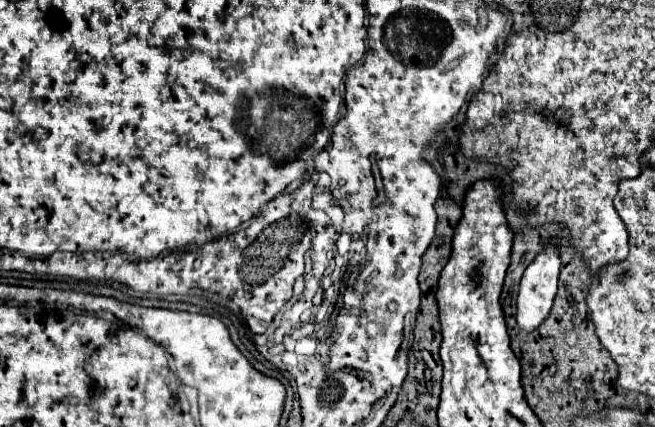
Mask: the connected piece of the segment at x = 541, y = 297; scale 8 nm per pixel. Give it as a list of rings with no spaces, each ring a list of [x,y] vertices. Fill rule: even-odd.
[[[551,240],[545,250],[527,266],[517,298],[517,326],[525,332],[533,332],[547,320],[557,292],[561,260]]]

